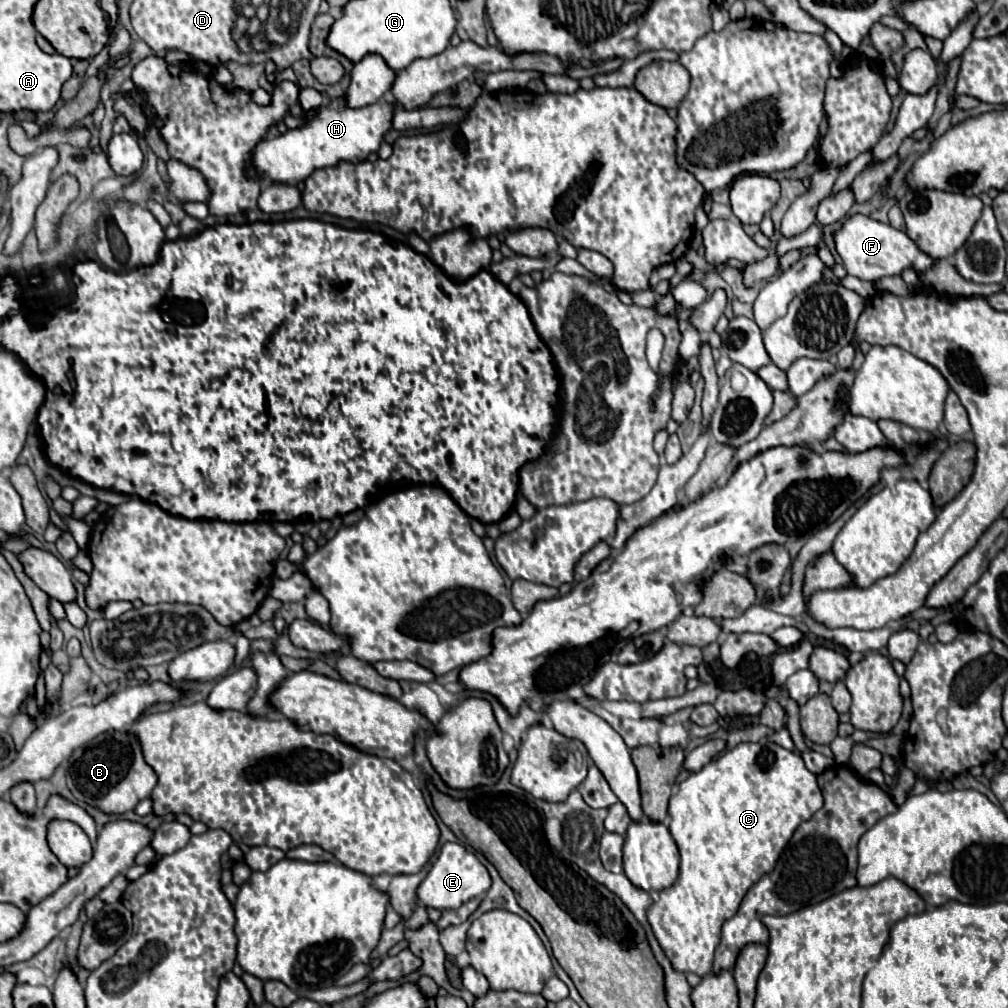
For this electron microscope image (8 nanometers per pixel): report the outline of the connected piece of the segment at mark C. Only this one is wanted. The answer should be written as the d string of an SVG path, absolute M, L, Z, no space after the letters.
M768 741L740 743L680 783L678 793L670 797L668 805L672 819L670 833L680 849L680 875L672 887L660 891L658 901L648 909L654 935L676 971L696 973L700 977L712 973L722 923L736 915L752 883L772 871L796 827L808 821L822 805L824 797L816 775L806 769L802 757Z

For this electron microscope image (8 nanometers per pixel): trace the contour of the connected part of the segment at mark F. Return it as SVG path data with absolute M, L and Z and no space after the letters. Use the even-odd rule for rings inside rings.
M854 215L842 223L842 227L834 233L836 237L836 251L844 259L844 267L850 275L860 277L864 281L880 281L882 277L896 277L906 269L920 273L930 271L938 259L932 259L928 253L920 251L916 243L904 233L880 221L874 221L864 215Z

